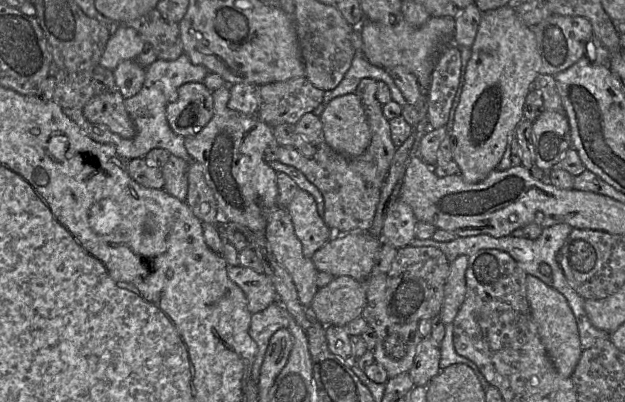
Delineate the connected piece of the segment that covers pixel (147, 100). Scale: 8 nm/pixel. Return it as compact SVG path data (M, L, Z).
M185 54L173 61L157 59L145 68L145 79L140 91L135 96L124 99L124 107L136 130L136 134L132 139L120 137L110 131L104 124L88 121L81 108L62 108L62 111L94 141L114 147L117 154L126 161L134 158L144 159L150 150L161 148L168 151L170 155L190 163L193 159L184 146L185 138L176 135L167 122L166 106L168 103L177 100L178 89L181 85L185 83L202 83L208 73L205 67L192 64Z

